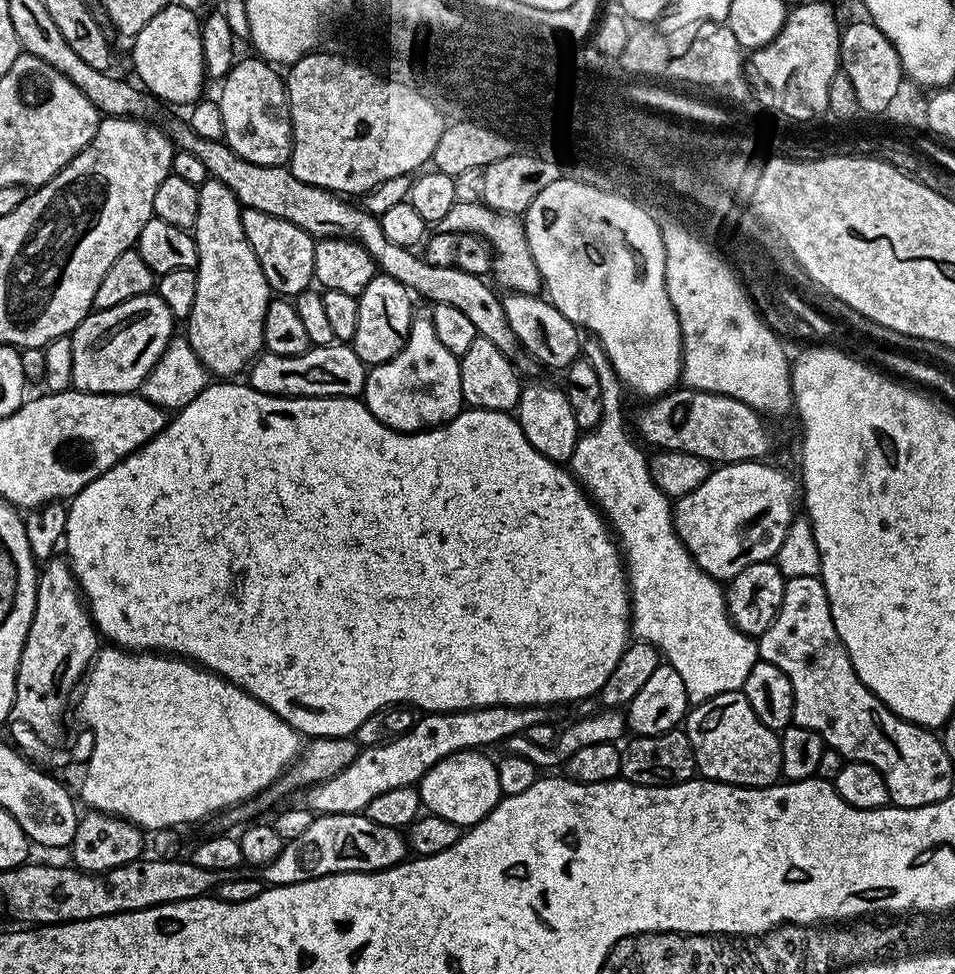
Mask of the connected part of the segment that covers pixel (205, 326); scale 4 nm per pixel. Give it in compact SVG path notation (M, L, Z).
M207 179L199 185L198 222L194 229L198 246L195 266L198 291L186 327L188 345L216 378L236 378L251 365L264 348L264 323L270 289L250 242L242 230L242 205L220 180Z

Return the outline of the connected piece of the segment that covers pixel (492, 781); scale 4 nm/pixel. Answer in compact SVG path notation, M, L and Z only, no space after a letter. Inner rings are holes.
M480 750L455 752L442 758L442 762L430 766L428 773L420 779L418 787L421 805L431 815L461 826L471 826L485 820L502 799L496 760Z

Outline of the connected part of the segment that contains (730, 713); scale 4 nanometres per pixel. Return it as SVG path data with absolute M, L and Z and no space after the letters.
M744 691L718 694L709 700L700 700L697 705L686 717L686 731L690 746L694 746L697 773L703 779L717 780L723 784L738 784L741 788L769 788L781 779L782 754L779 735L762 726L762 722L758 722L758 714L754 714Z

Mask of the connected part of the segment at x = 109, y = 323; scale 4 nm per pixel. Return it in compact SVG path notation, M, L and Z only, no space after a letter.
M158 294L130 298L130 302L122 302L122 306L89 312L86 319L70 334L74 346L72 388L78 392L135 393L174 338L172 324L174 317L170 314L170 306L166 306Z

